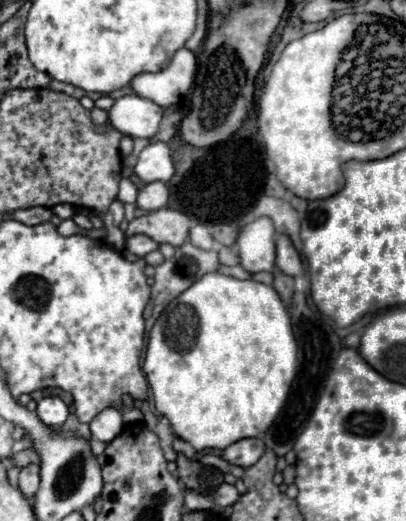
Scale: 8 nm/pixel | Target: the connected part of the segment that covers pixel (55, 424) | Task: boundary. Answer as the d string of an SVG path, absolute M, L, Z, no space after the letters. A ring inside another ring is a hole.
M48 396L48 398L44 398L44 400L40 400L38 402L38 408L36 408L36 414L38 414L38 418L48 426L48 428L60 428L64 422L66 422L66 418L68 418L68 406L60 400L60 398L56 398L56 396Z

